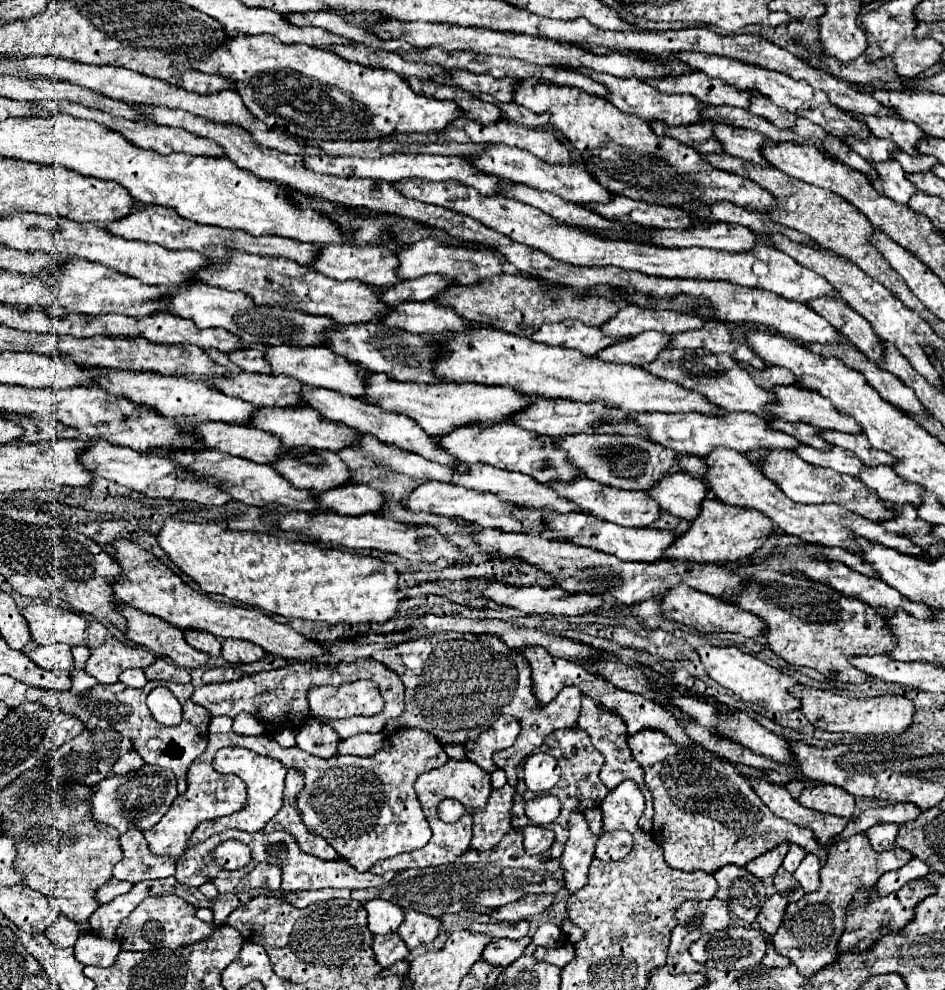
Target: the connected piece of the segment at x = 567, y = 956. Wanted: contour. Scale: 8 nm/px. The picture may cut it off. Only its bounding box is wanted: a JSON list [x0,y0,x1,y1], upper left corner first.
[534,944,574,968]

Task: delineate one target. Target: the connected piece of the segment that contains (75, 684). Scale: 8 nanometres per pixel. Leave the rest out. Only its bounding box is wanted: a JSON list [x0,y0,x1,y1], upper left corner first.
[72,670,96,694]

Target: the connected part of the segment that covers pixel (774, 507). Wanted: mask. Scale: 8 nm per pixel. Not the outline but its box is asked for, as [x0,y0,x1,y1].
[706,448,922,556]

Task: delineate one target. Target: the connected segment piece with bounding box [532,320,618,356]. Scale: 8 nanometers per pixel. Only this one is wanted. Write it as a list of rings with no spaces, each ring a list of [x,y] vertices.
[[[564,320],[558,324],[542,324],[538,332],[532,334],[534,342],[542,342],[548,346],[574,348],[584,352],[586,356],[594,356],[598,350],[616,344],[616,338],[604,336],[598,328],[580,324],[580,320]]]

